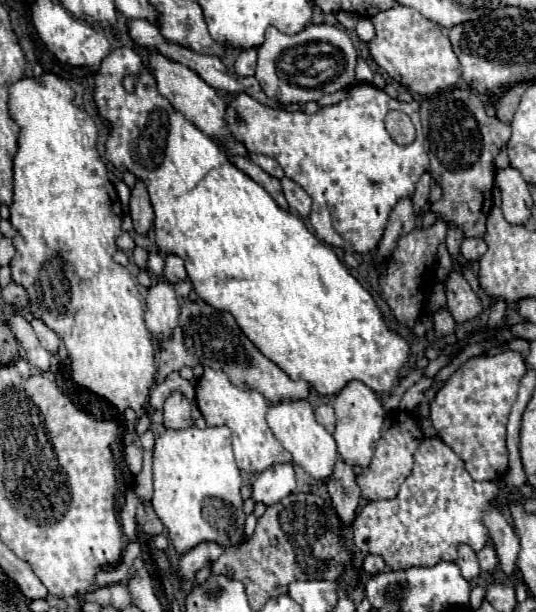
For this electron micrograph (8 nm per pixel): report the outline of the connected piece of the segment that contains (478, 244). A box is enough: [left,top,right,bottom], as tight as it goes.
[461,239,487,263]

